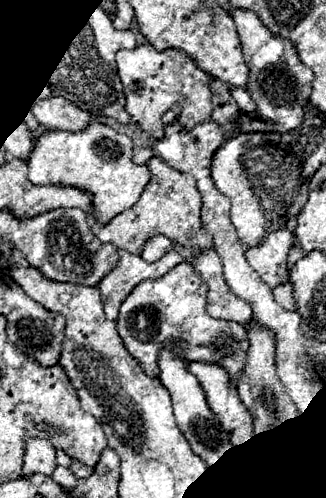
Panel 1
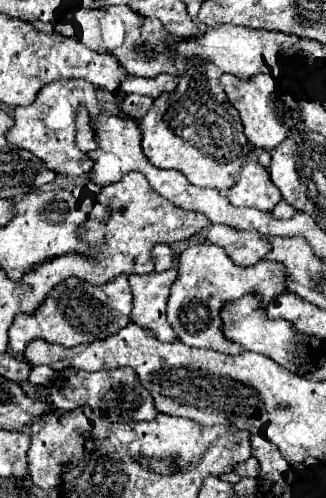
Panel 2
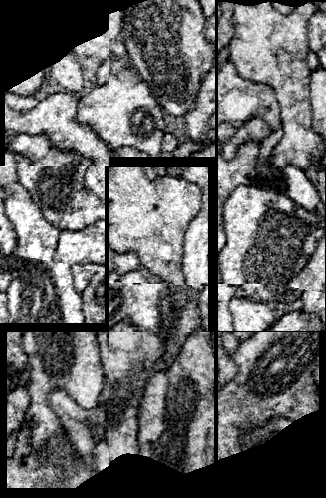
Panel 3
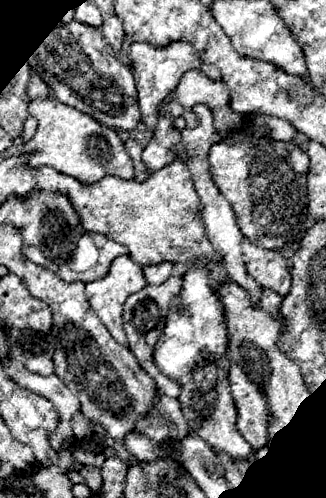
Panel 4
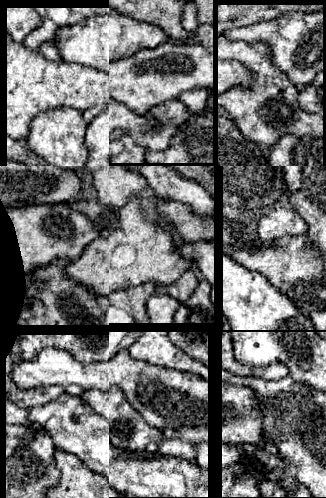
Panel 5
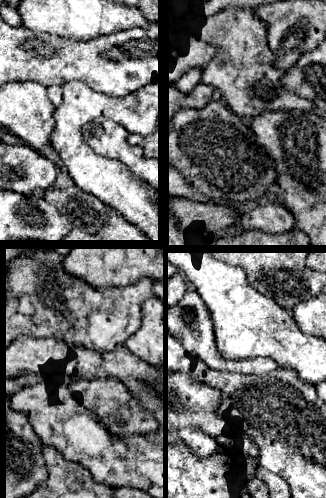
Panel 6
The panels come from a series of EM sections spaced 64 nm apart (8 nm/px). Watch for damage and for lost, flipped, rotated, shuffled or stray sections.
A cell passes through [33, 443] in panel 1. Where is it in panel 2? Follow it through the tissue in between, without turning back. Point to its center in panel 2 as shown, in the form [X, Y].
[214, 492]

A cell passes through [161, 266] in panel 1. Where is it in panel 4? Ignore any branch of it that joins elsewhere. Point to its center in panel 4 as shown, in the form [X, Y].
[106, 298]

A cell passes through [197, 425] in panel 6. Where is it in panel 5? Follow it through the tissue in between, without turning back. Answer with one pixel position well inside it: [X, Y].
[185, 408]

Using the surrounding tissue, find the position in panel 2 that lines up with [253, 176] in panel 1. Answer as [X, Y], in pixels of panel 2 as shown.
[183, 135]

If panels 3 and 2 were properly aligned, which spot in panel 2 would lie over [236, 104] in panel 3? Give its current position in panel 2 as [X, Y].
[55, 116]

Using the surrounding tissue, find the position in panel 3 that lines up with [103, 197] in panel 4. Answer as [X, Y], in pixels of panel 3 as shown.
[113, 175]

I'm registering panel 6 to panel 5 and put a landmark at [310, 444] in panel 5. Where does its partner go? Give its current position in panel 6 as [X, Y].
[291, 438]

